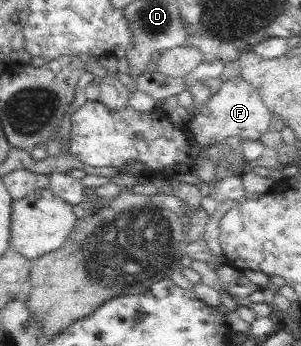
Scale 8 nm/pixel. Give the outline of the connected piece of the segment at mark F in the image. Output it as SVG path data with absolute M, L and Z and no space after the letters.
M241 76L228 77L228 80L221 84L218 93L205 101L194 121L189 123L189 131L197 144L204 148L221 144L227 137L234 135L239 135L242 139L256 140L270 130L272 114L256 87Z

